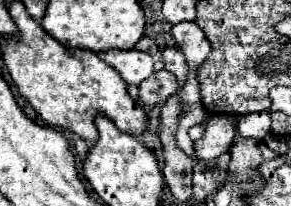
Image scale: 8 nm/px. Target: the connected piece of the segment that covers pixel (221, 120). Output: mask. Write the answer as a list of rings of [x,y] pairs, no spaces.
[[[212,115],[206,123],[204,137],[194,141],[194,155],[198,159],[216,159],[218,155],[222,155],[230,149],[232,139],[234,139],[234,117],[216,117],[216,115]]]

